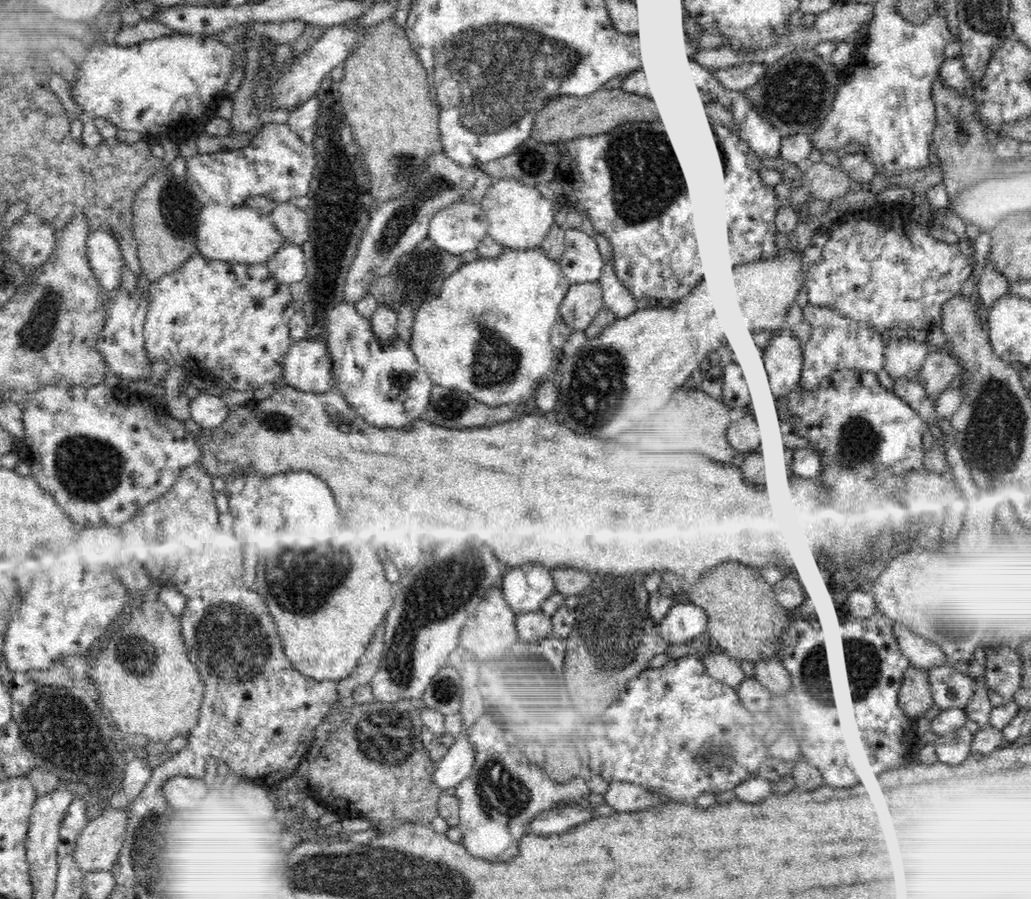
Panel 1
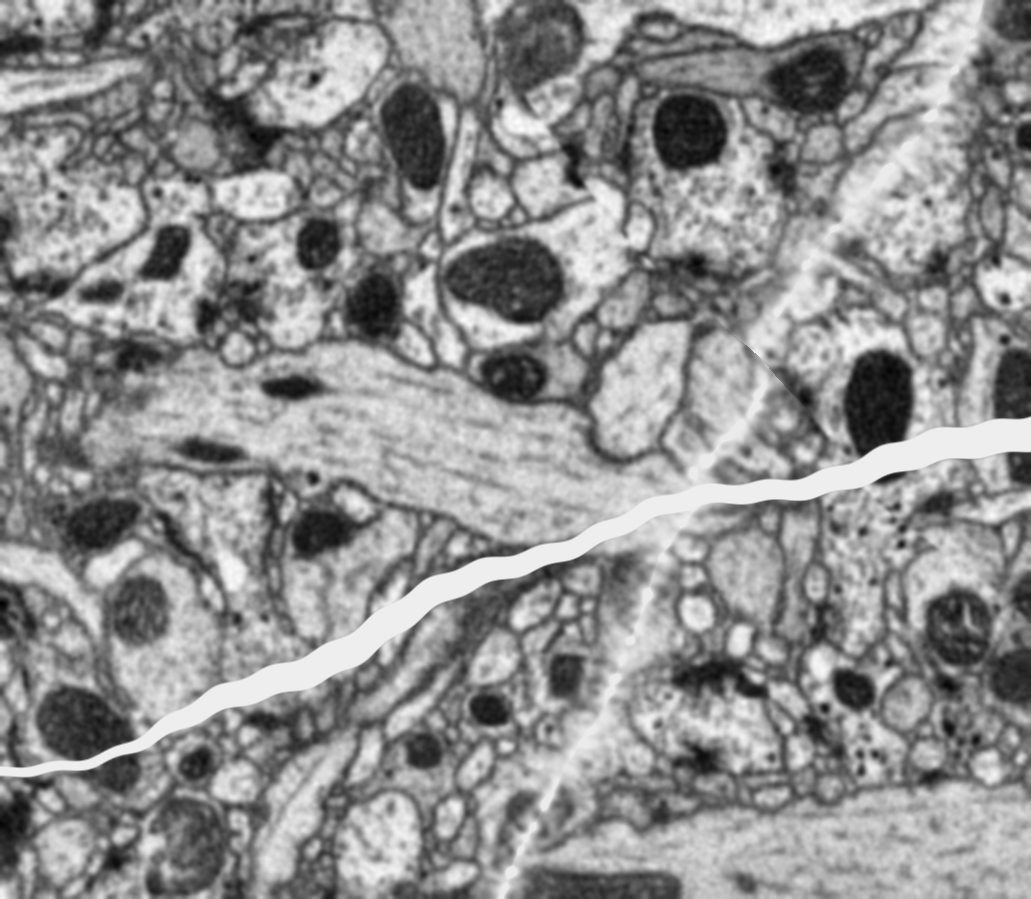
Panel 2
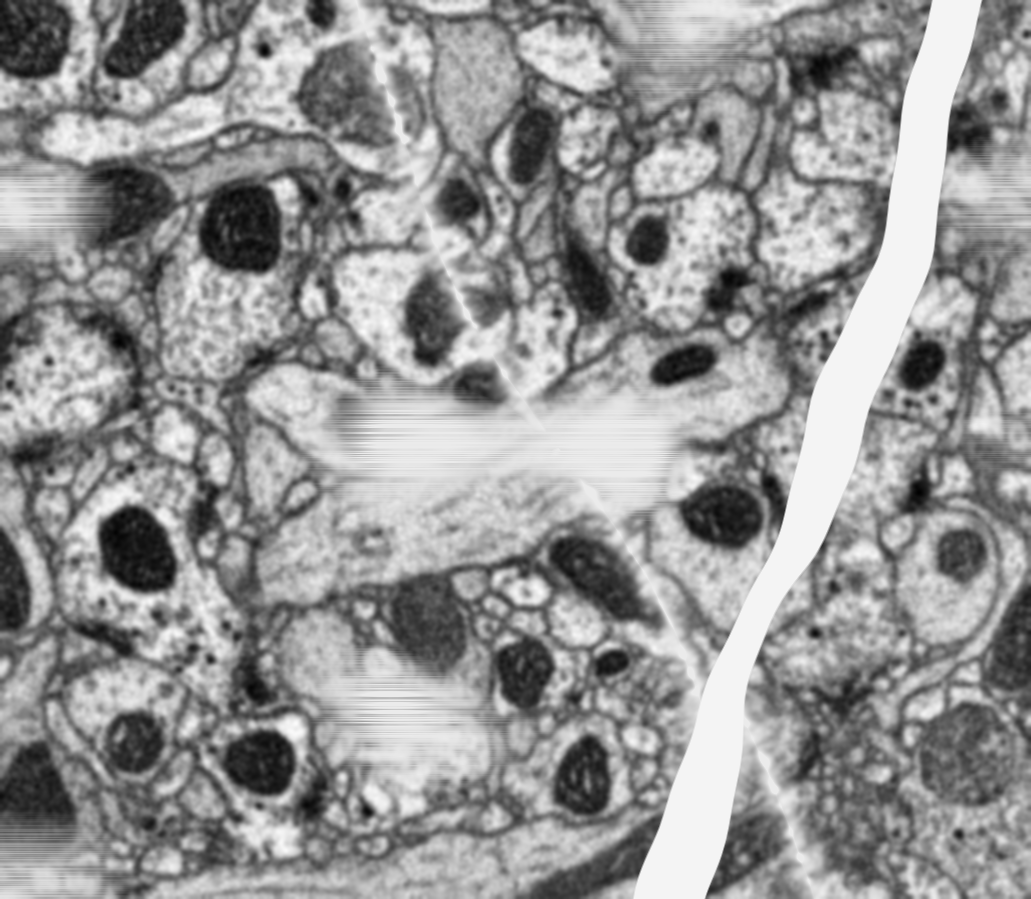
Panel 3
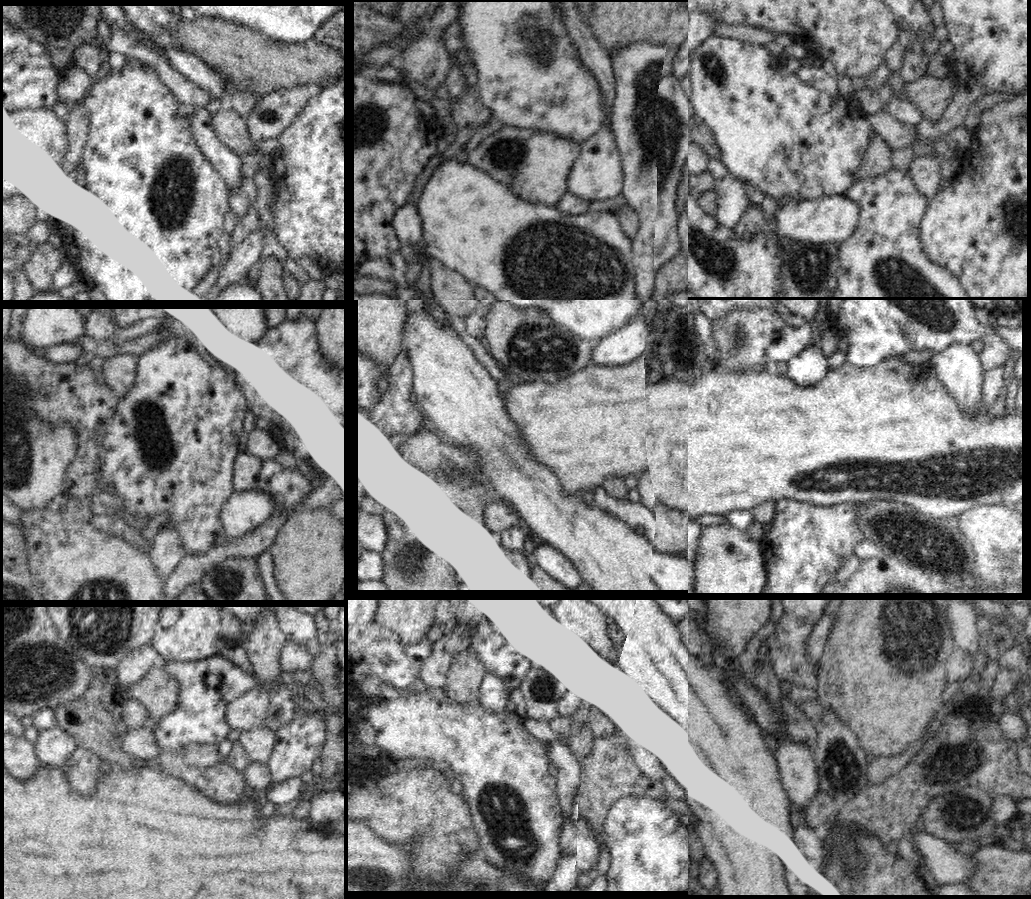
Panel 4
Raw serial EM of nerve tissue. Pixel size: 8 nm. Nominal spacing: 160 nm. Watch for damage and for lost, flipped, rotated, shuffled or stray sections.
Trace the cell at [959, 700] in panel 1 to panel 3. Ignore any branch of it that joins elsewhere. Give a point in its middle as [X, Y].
[180, 768]

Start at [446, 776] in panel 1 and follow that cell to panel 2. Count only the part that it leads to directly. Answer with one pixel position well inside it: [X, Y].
[450, 814]

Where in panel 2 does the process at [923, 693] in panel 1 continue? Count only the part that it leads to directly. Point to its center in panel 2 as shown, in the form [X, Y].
[908, 706]

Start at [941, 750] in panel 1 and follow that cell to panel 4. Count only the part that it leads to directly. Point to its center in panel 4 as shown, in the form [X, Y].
[52, 746]

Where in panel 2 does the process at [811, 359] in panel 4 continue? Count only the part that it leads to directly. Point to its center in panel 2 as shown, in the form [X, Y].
[238, 349]

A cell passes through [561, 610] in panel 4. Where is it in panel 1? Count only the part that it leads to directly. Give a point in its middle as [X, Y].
[491, 630]

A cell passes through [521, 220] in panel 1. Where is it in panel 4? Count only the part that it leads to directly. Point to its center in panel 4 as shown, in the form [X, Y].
[535, 165]

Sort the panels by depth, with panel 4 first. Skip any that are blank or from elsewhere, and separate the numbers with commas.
4, 2, 3, 1

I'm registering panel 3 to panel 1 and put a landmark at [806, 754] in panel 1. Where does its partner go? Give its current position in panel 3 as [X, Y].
[311, 830]

